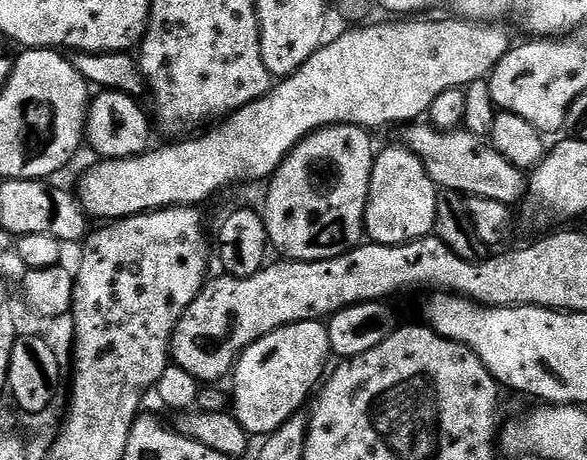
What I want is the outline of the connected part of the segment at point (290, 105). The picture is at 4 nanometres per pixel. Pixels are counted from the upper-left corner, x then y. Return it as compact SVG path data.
M418 17L413 21L390 21L394 23L378 23L373 25L355 26L353 29L346 29L343 35L338 35L334 40L323 42L322 47L312 53L312 57L308 57L308 61L304 61L304 65L300 65L300 69L296 69L296 73L285 76L281 81L275 82L271 86L270 91L266 95L262 95L256 101L252 101L248 105L244 105L238 111L233 112L223 122L216 131L210 132L208 135L202 135L199 139L186 139L183 143L174 143L171 147L162 147L146 151L143 155L137 155L132 159L107 159L99 162L99 167L94 167L82 179L82 184L76 190L76 198L81 203L87 216L93 217L95 220L106 219L102 221L117 221L119 219L127 219L129 215L145 215L156 211L165 211L167 207L198 207L202 205L205 199L213 197L217 191L225 189L229 183L248 183L252 179L269 180L270 176L278 170L278 166L286 160L290 150L298 144L307 135L314 131L318 131L322 127L332 127L340 123L351 123L354 127L365 127L367 129L375 129L374 127L390 127L393 123L413 124L415 121L429 112L432 101L436 101L436 97L440 97L440 93L445 91L456 91L465 89L470 83L475 83L481 79L486 79L490 72L494 70L494 66L500 62L512 46L510 35L505 31L502 25L487 25L477 21L467 21L465 18L458 19L426 19L430 17Z

